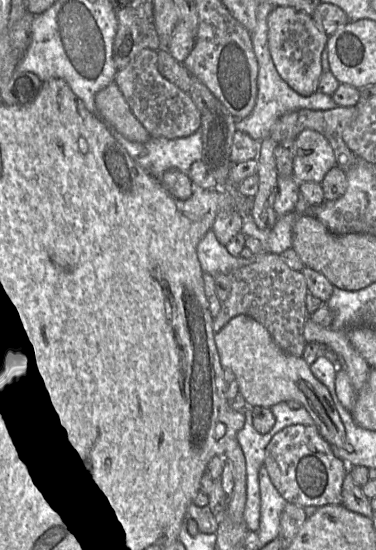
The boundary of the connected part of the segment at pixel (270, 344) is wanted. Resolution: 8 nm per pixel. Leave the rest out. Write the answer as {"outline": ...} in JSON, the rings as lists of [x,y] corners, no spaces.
{"outline":[[[245,315],[236,316],[214,334],[214,342],[222,368],[230,370],[235,375],[239,392],[243,395],[248,408],[271,408],[281,402],[298,401],[308,411],[320,435],[332,449],[343,448],[346,445],[345,428],[327,387],[313,375],[310,365],[303,358],[285,353],[262,324]]]}

